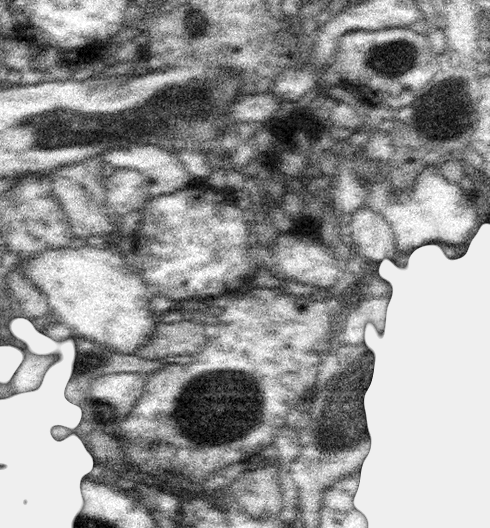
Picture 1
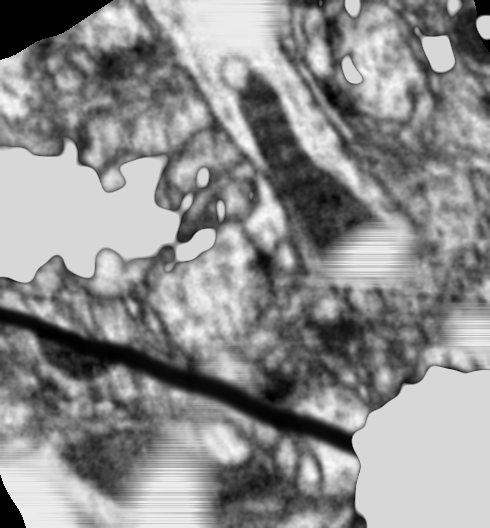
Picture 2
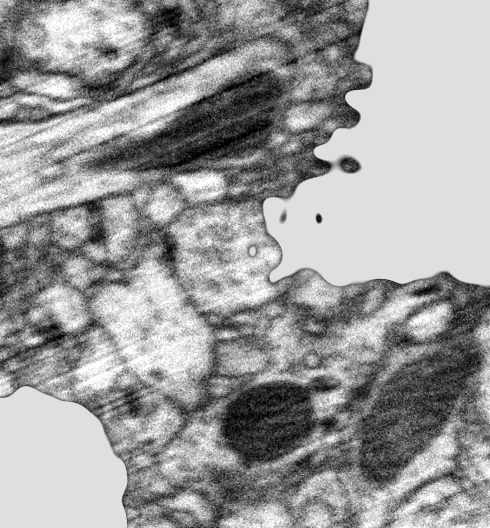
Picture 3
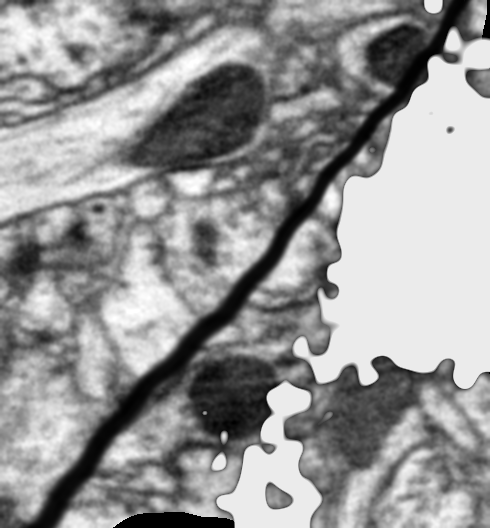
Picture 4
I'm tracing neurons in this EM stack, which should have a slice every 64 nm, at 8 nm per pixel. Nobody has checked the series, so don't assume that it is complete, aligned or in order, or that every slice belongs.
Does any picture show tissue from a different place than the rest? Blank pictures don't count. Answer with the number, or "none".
none

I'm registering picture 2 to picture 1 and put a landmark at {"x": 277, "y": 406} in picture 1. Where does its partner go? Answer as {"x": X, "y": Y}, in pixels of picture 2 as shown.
{"x": 105, "y": 388}

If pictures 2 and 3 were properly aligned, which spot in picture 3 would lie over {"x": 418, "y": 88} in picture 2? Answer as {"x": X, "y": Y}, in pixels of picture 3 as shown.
{"x": 123, "y": 3}

